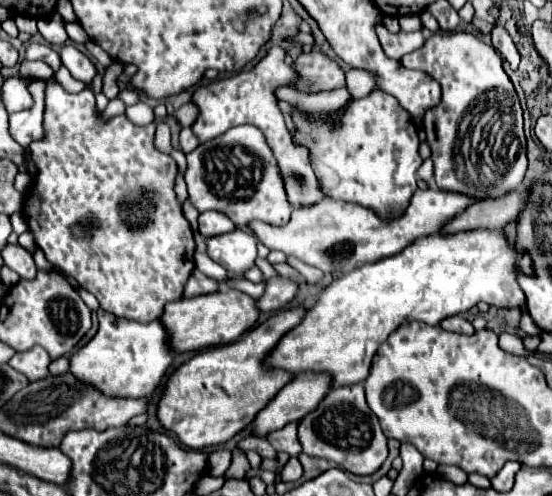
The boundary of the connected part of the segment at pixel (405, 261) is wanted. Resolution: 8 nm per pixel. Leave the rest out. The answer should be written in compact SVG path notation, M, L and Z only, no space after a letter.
M470 230L450 236L434 234L418 238L392 258L382 258L380 262L364 264L328 284L314 302L314 306L306 310L304 320L290 332L286 332L280 342L266 354L264 366L282 368L294 376L302 372L326 372L332 378L332 386L358 384L366 380L372 356L376 354L382 340L388 338L388 334L404 322L418 320L436 326L440 320L466 312L478 302L486 302L498 308L520 308L524 294L516 282L516 266L520 266L522 272L532 272L530 258L524 256L522 260L516 260L516 252L508 248L506 236L492 230Z

